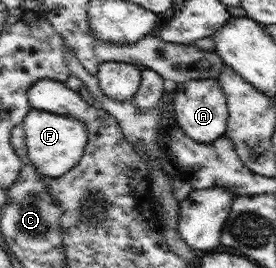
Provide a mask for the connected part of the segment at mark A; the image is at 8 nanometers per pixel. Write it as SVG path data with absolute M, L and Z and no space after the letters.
M217 78L177 83L174 117L177 126L190 138L201 144L213 144L214 140L225 135L228 116L226 95Z

